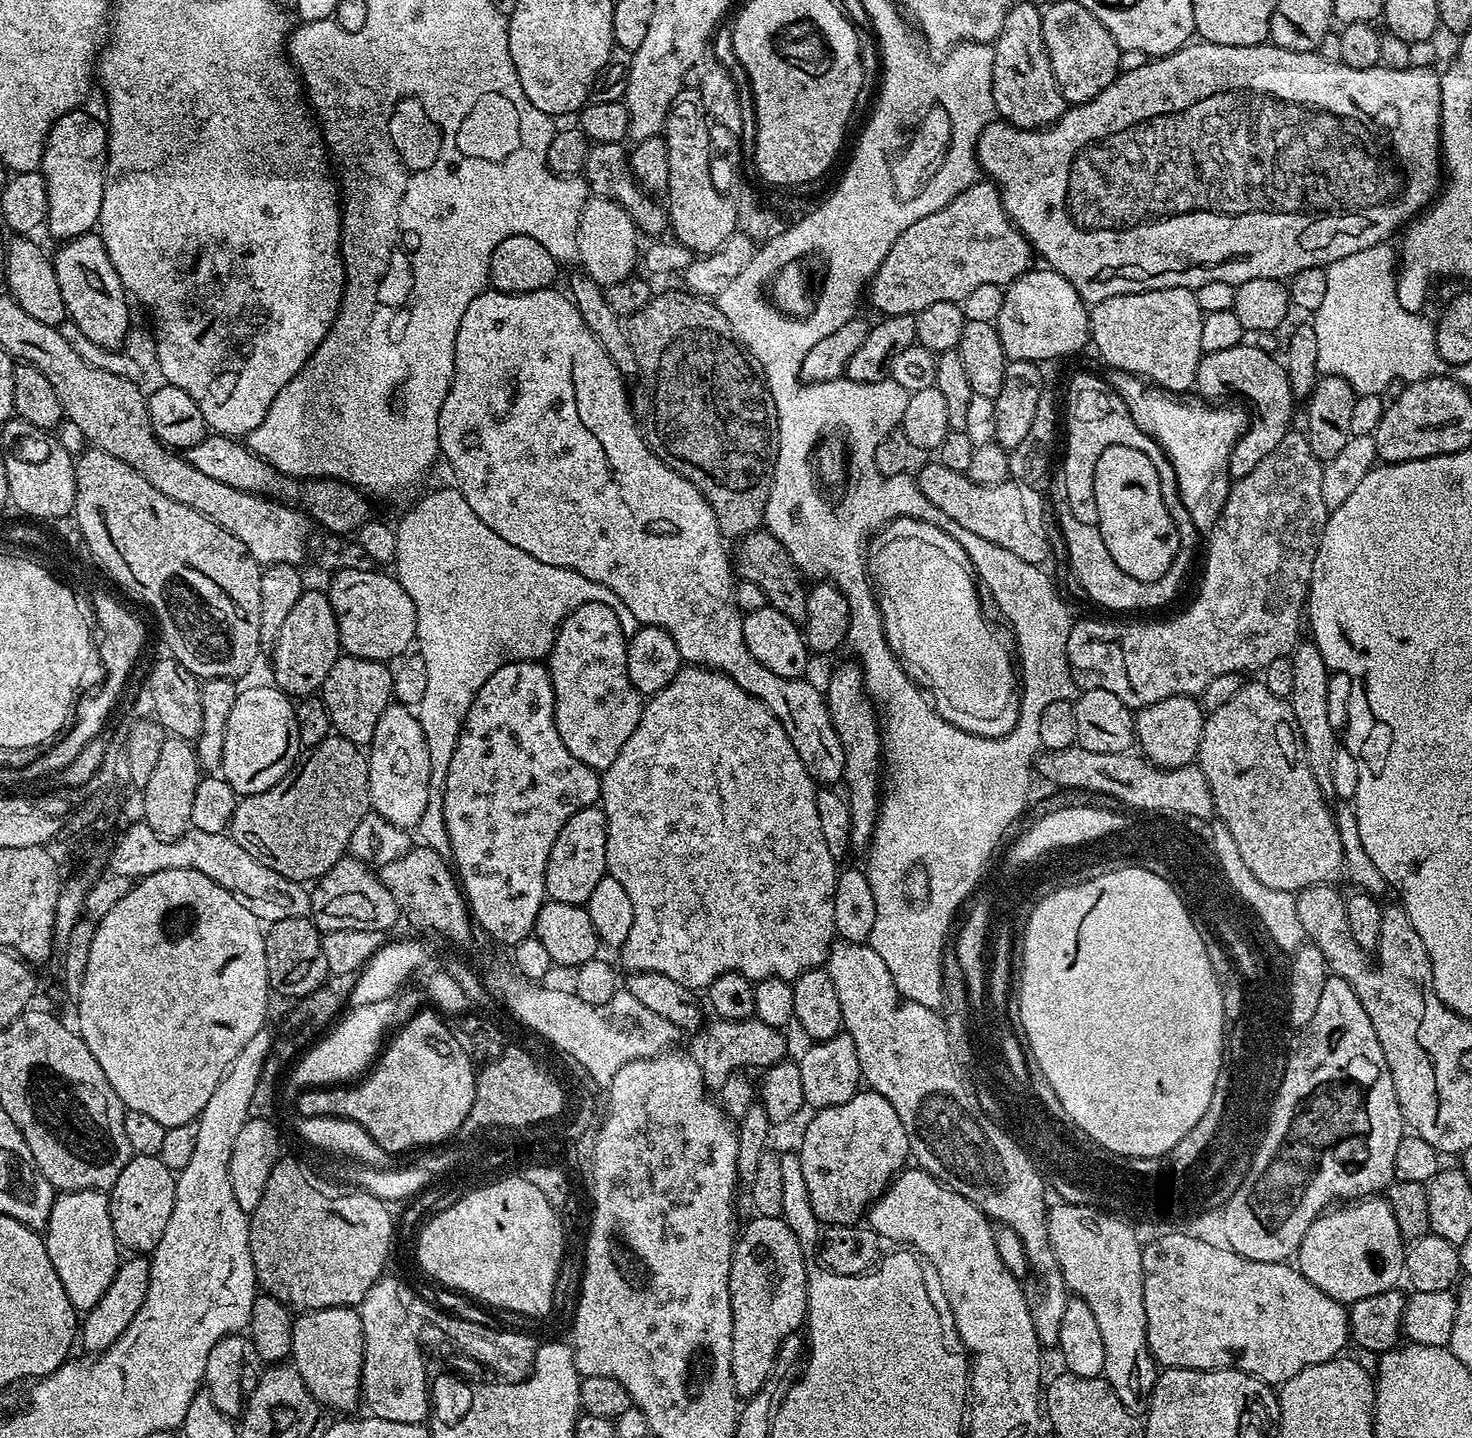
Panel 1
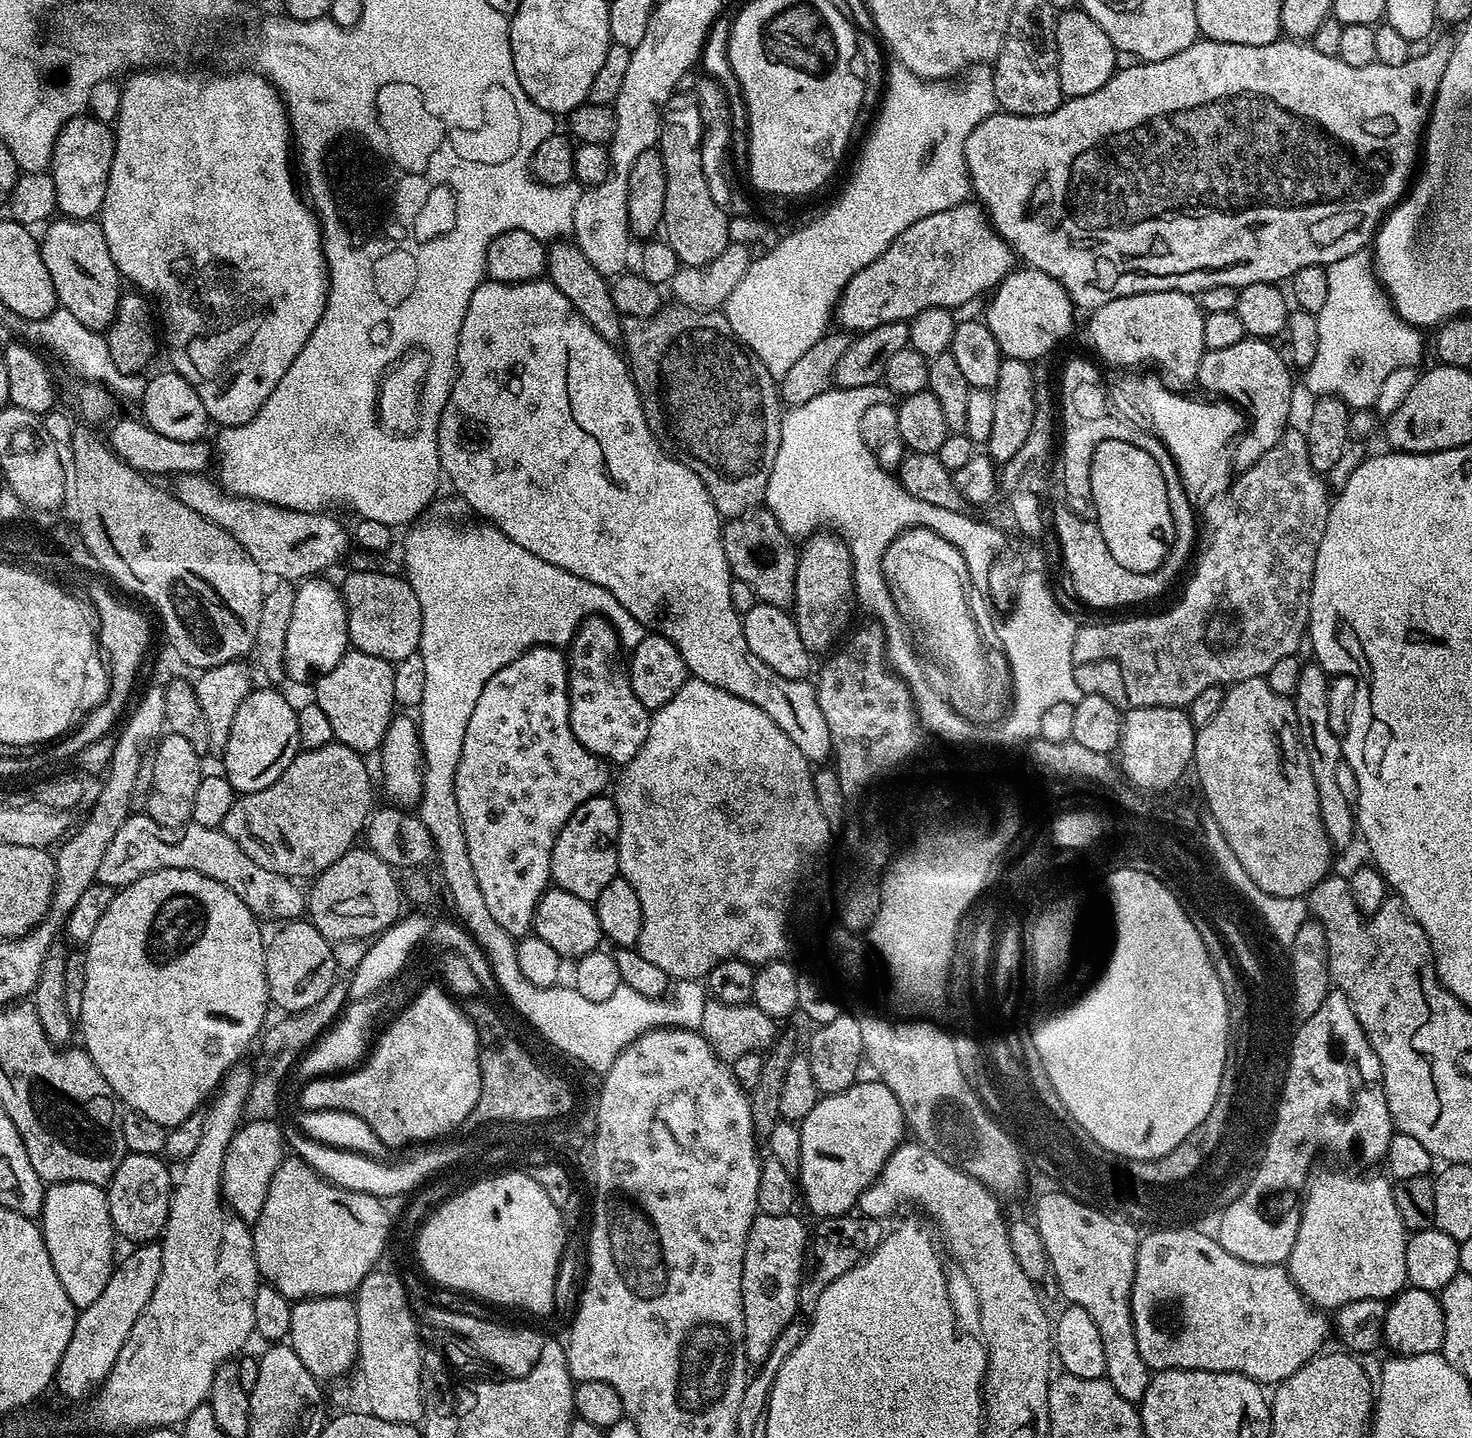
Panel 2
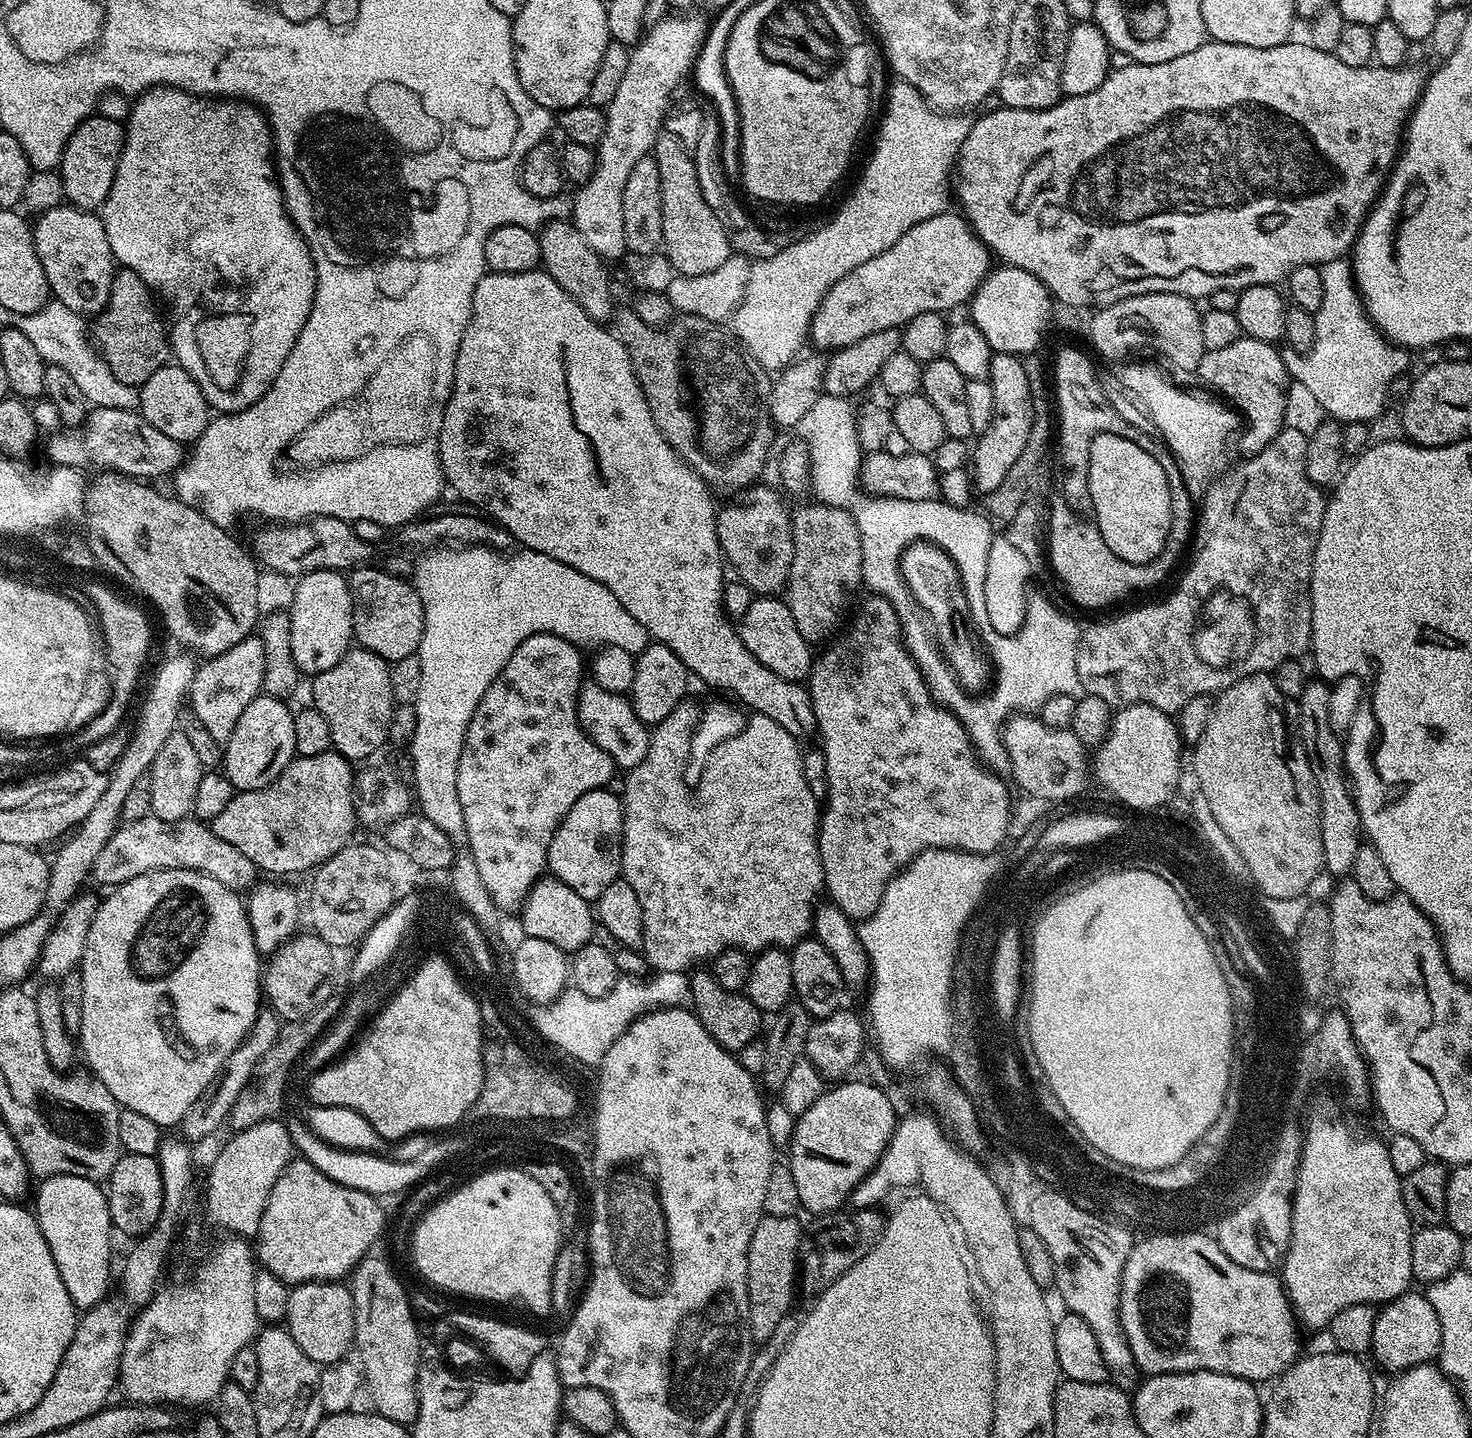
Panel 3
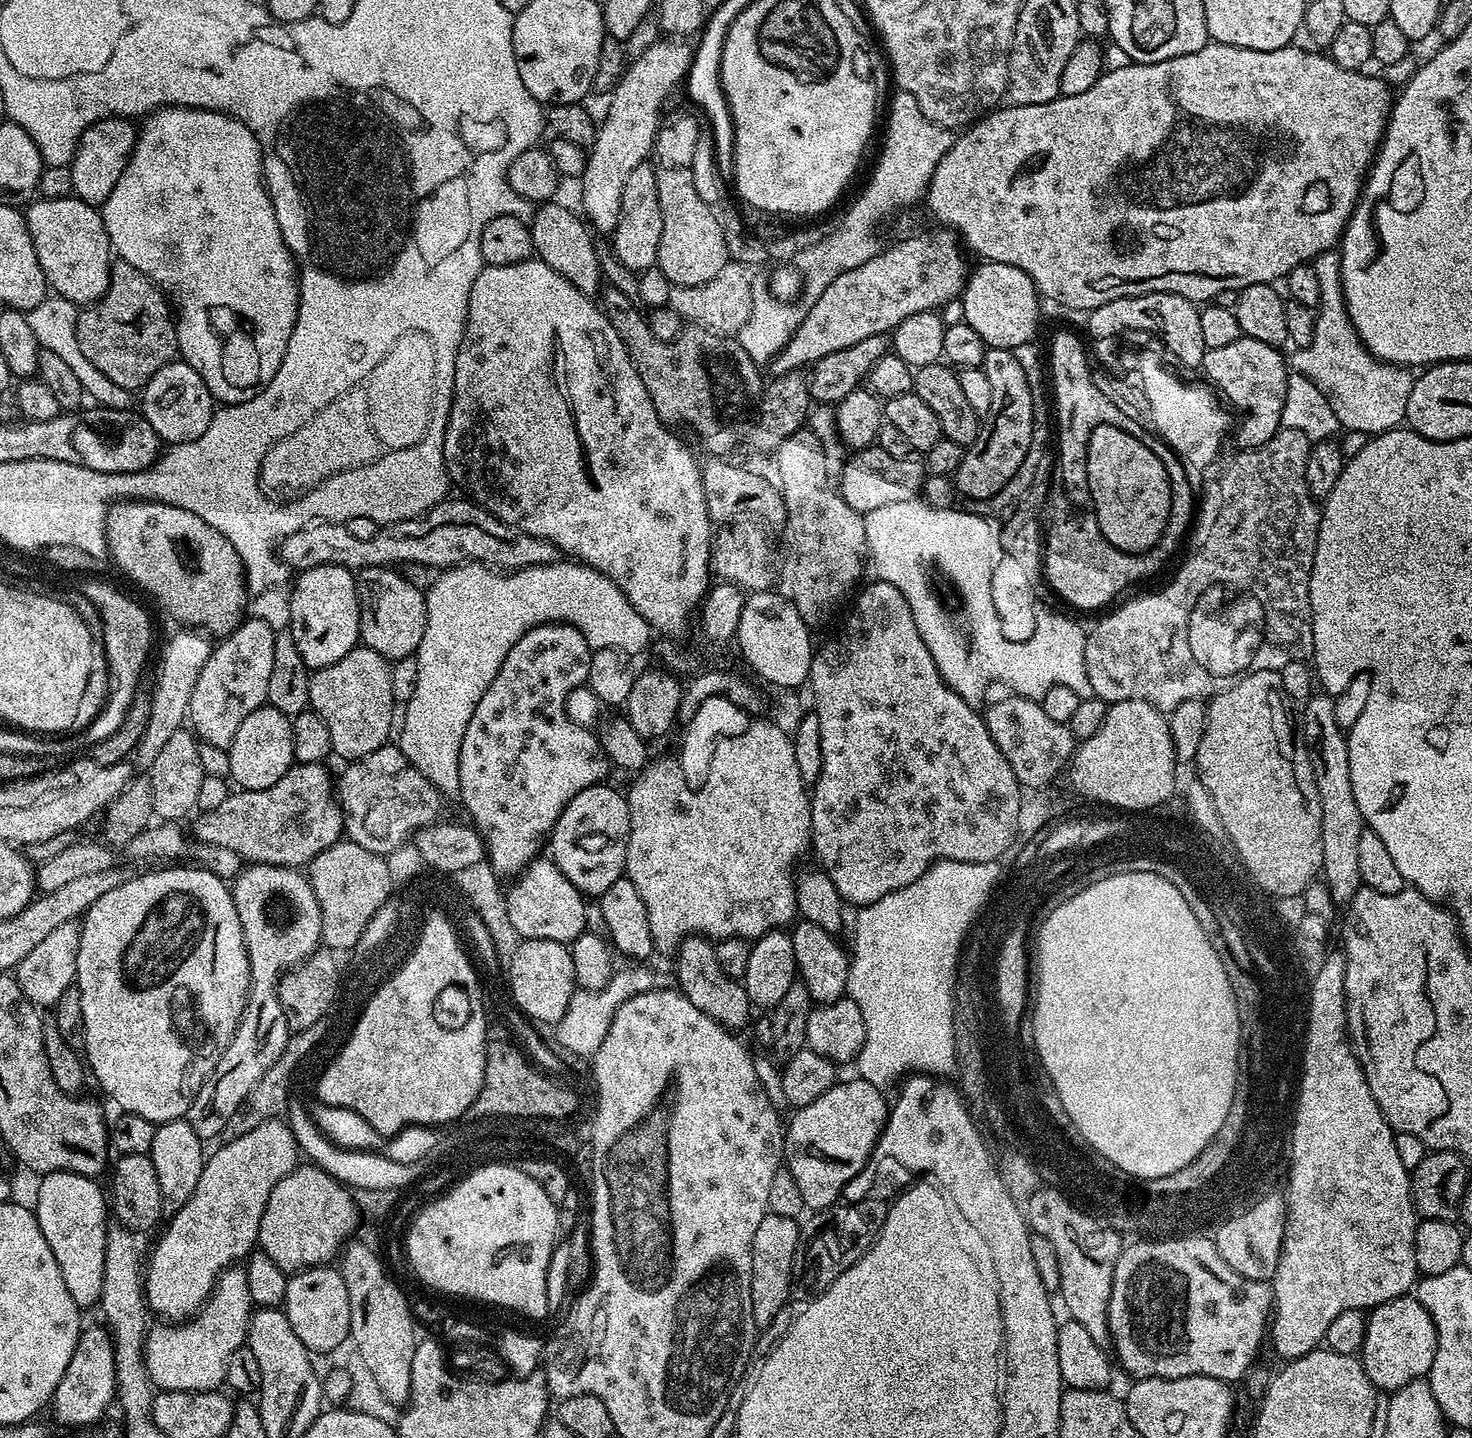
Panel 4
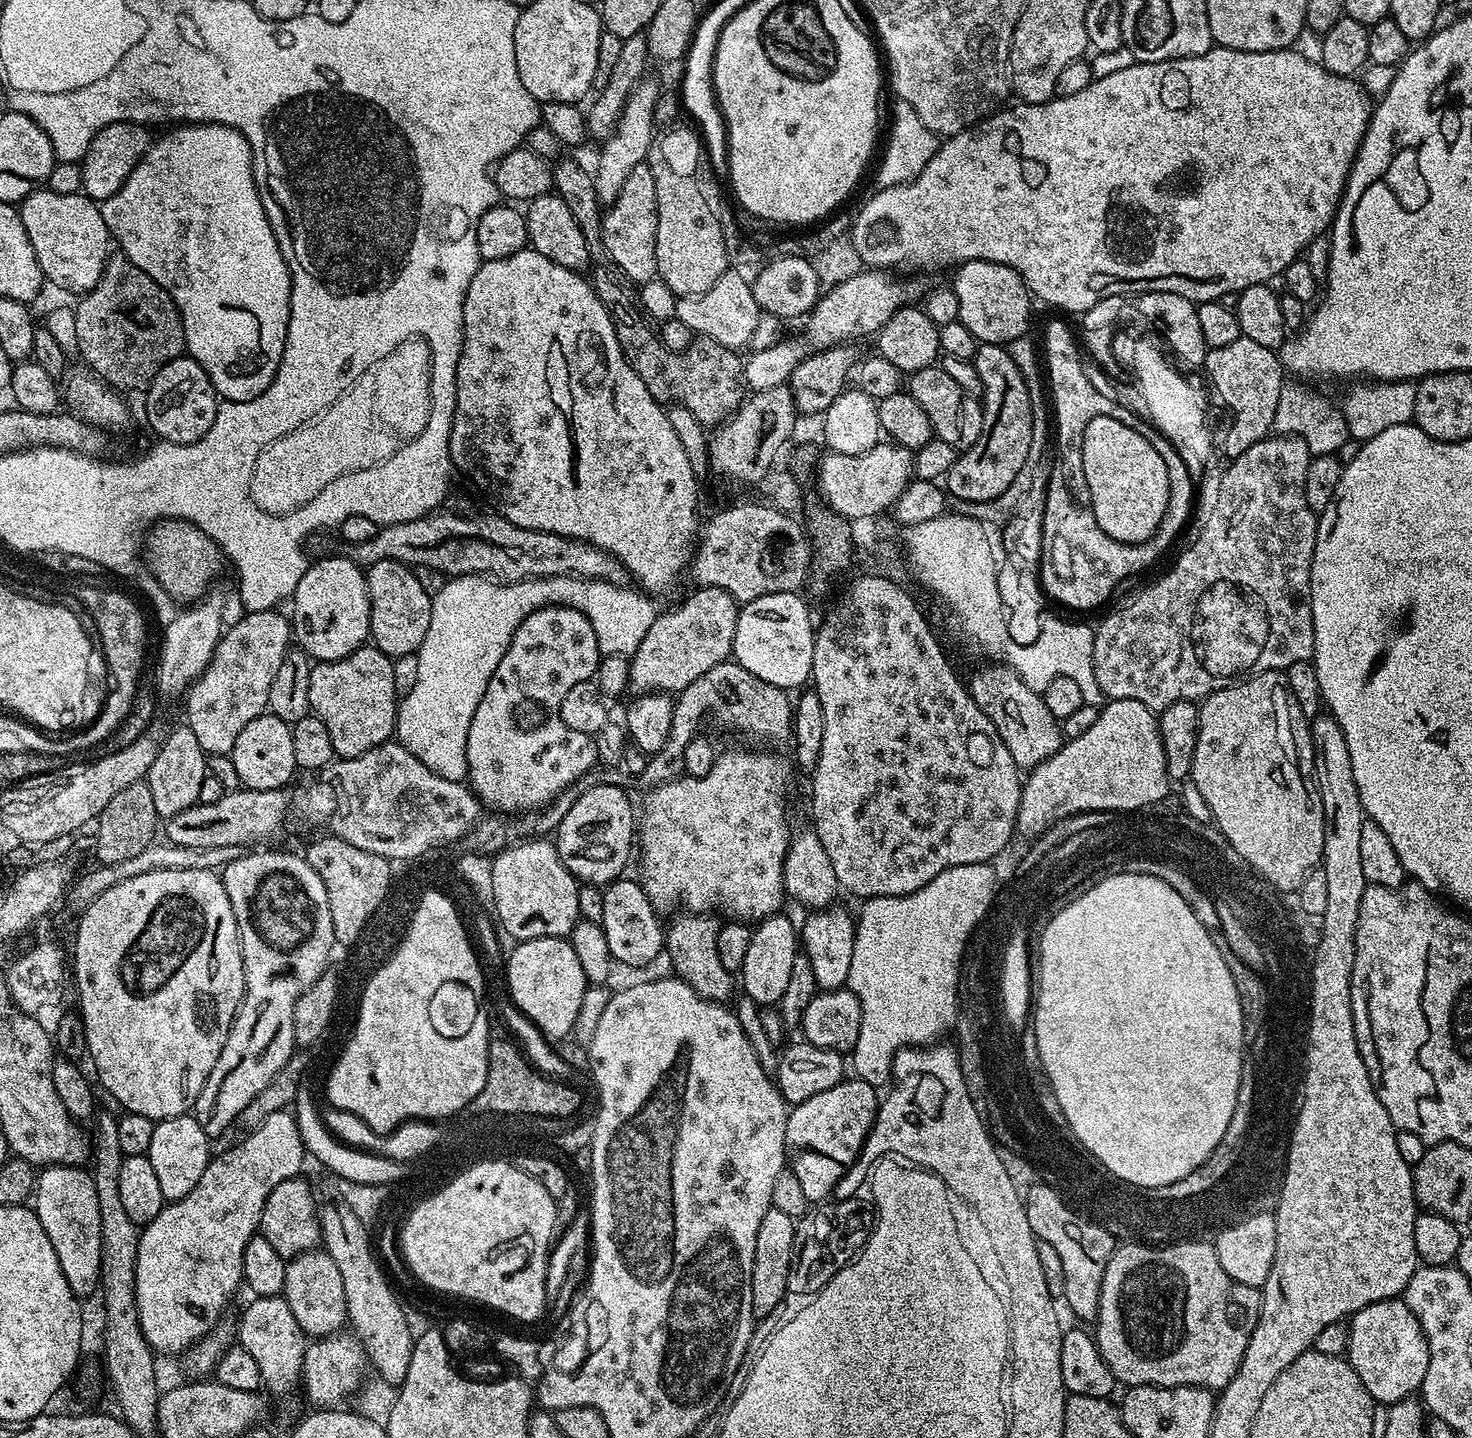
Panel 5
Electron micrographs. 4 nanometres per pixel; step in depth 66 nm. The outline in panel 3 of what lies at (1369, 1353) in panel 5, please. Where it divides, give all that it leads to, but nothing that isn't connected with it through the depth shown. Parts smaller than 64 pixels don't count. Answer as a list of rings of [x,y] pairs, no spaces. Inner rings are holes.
[[[1409,1290],[1377,1311],[1370,1356],[1386,1371],[1399,1374],[1419,1364],[1435,1361],[1440,1355],[1441,1342],[1442,1326],[1438,1322],[1438,1314],[1434,1314],[1434,1306],[1430,1306],[1423,1291]]]

